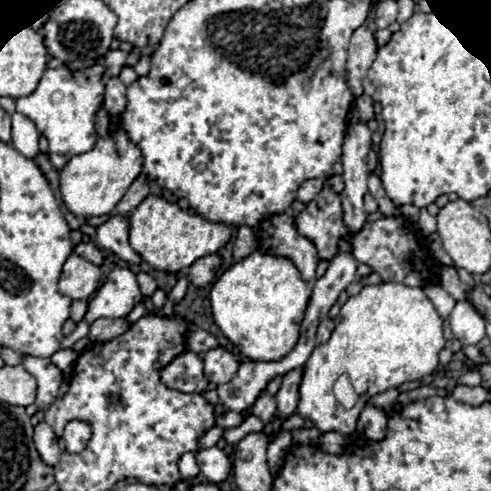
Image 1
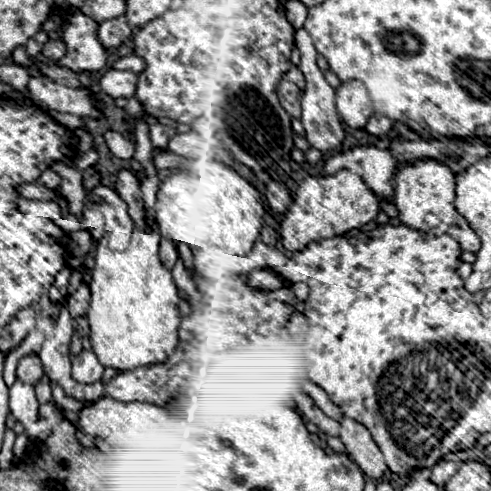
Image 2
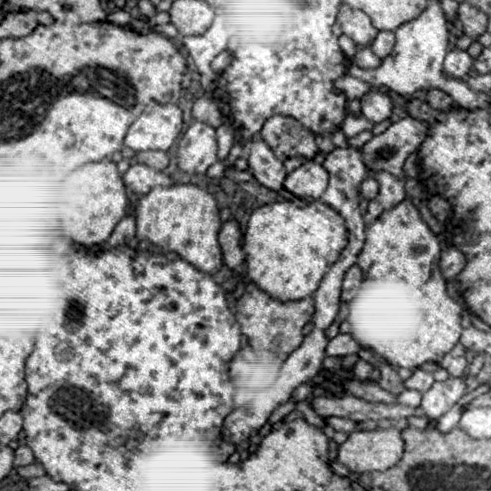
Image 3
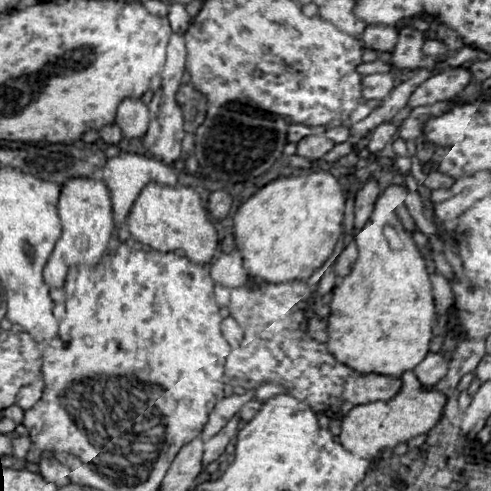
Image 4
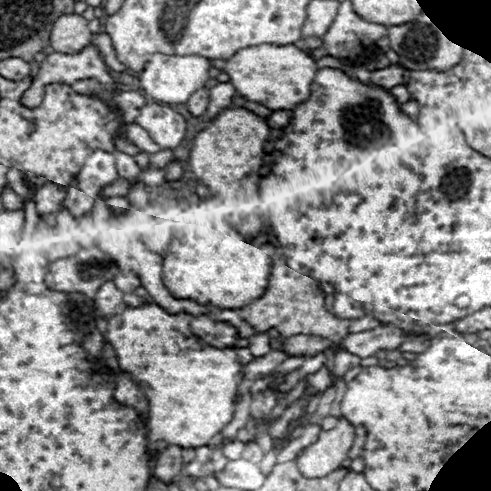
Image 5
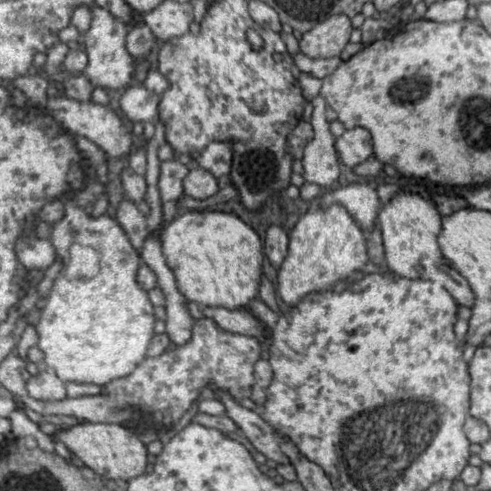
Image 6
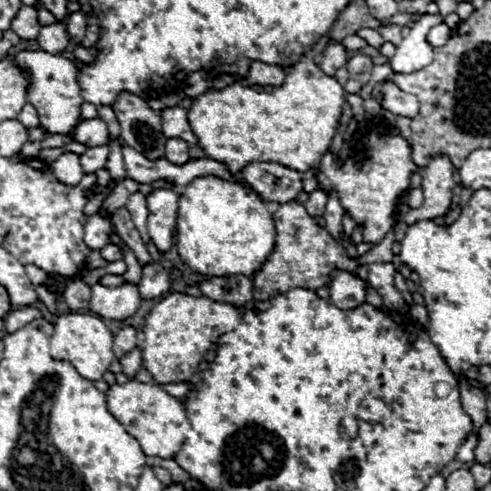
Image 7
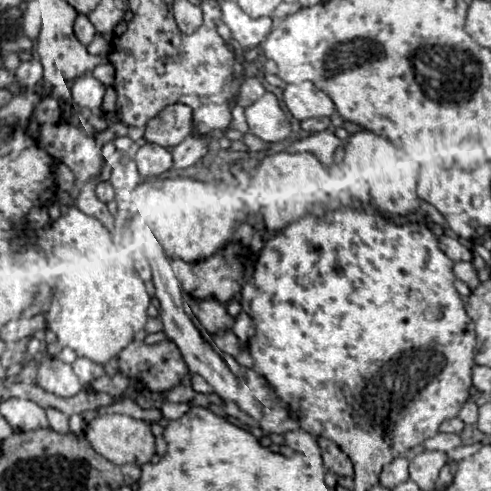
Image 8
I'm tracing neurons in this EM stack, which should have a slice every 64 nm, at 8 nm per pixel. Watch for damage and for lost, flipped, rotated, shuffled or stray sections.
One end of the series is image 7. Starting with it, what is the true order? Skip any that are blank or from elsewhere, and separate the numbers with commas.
7, 5, 3, 8, 1, 6, 2, 4

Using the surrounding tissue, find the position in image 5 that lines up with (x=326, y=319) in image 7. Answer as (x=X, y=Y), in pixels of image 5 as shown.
(x=332, y=267)

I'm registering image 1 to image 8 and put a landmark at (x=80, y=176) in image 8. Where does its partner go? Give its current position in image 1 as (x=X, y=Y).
(x=267, y=435)

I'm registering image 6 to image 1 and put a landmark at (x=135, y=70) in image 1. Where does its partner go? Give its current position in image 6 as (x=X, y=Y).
(x=468, y=324)

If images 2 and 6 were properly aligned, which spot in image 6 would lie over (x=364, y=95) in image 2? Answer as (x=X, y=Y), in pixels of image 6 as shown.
(x=366, y=140)

